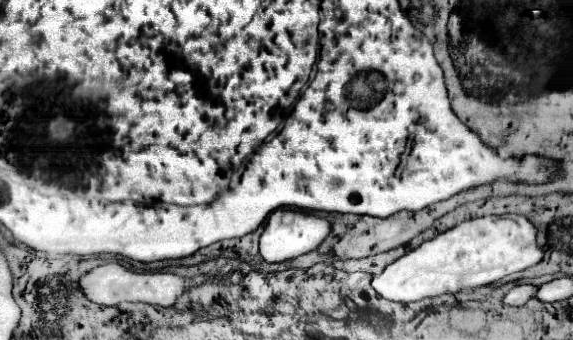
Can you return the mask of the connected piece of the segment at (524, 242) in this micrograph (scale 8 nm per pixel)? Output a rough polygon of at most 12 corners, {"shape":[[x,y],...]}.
{"shape":[[526,217],[464,221],[398,257],[390,301],[484,287],[538,261]]}

